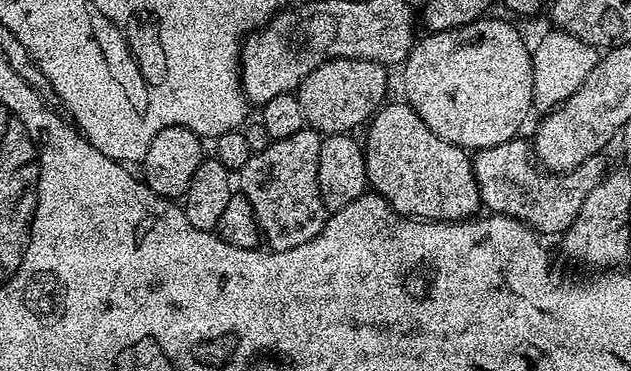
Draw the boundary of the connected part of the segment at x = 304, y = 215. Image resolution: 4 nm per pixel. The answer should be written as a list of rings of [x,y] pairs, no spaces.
[[[305,128],[293,136],[274,139],[263,150],[256,150],[245,168],[237,171],[237,186],[249,200],[259,225],[262,241],[273,250],[297,248],[325,228],[329,211],[319,195],[317,156],[323,138],[318,130]]]

